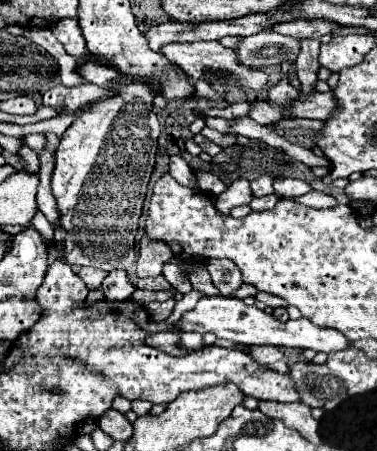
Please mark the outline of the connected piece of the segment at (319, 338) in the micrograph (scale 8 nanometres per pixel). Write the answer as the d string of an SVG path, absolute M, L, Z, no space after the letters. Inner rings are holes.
M204 296L198 306L192 312L186 312L180 322L178 322L180 332L212 332L218 338L226 338L232 342L242 342L250 346L284 346L284 348L294 348L294 350L316 350L316 352L338 352L348 346L348 338L344 334L338 334L338 330L330 328L320 328L314 326L308 318L300 320L288 320L280 322L272 314L256 308L256 306L246 306L242 300L232 300L224 296Z

